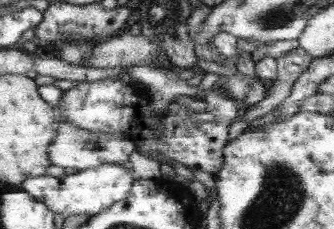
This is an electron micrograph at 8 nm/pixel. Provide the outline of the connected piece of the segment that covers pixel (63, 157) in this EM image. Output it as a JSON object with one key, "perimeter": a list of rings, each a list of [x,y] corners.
{"perimeter":[[[54,84],[39,85],[39,95],[50,104],[55,111],[55,121],[58,124],[58,134],[50,148],[52,166],[73,169],[75,171],[96,170],[105,164],[120,164],[124,168],[132,170],[131,155],[136,150],[136,144],[120,134],[100,134],[100,132],[88,132],[76,127],[68,120],[63,109],[64,92]]]}

